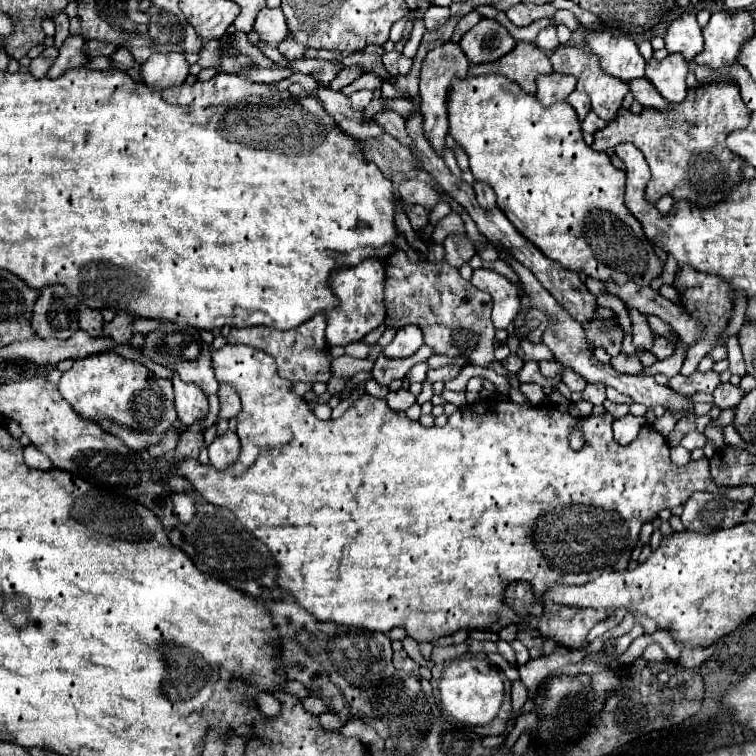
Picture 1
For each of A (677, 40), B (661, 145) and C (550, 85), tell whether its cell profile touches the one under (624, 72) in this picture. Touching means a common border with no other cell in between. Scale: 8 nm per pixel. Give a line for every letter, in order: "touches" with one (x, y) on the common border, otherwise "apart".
A: apart
B: apart
C: apart

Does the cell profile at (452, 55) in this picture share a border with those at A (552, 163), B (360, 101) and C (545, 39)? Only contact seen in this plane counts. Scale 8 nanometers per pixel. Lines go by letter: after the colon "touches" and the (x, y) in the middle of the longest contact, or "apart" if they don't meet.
A: touches (447, 100)
B: apart
C: apart

